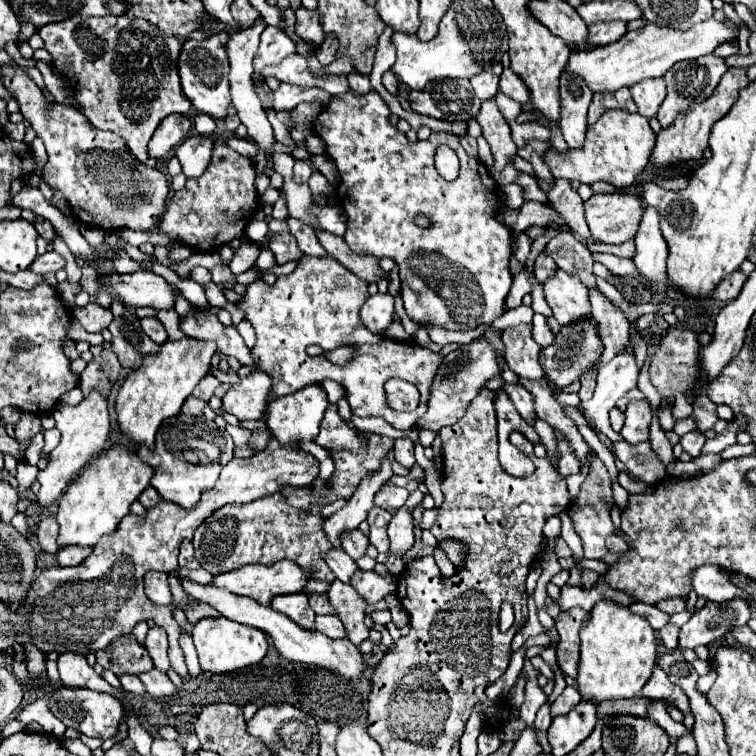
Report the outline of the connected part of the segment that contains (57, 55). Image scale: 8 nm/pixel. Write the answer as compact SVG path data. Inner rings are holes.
M78 15L58 23L46 23L44 27L40 27L38 35L44 39L46 51L52 55L54 69L70 81L70 87L78 103L78 111L82 111L94 127L102 131L112 131L118 137L122 137L138 161L148 159L146 145L164 117L168 117L170 113L192 113L192 103L188 103L188 97L180 91L180 75L176 71L176 59L180 57L180 47L186 39L172 39L156 31L156 27L152 27L152 23L148 23L146 19L82 19Z

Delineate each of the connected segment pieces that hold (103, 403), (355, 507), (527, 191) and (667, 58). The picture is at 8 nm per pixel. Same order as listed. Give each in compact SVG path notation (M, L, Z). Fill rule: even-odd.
M92 391L86 399L82 399L80 405L76 407L56 407L54 409L54 419L56 427L62 433L62 439L58 447L50 453L50 461L40 469L38 481L40 481L40 491L36 495L40 507L50 507L66 489L66 485L92 461L96 459L108 441L108 429L110 429L110 419L108 419L108 401L98 393Z
M384 459L384 463L380 465L380 471L374 471L374 473L368 473L362 481L360 481L360 487L356 489L356 493L352 495L352 499L346 503L346 507L342 507L340 511L336 511L332 517L328 517L324 521L324 533L328 535L330 543L340 547L340 535L344 529L354 529L358 527L368 511L374 507L374 495L376 491L390 481L390 477L394 475L392 471L392 465L390 461Z
M518 173L518 177L516 177L514 183L522 187L524 201L538 201L538 203L542 203L542 205L548 205L548 197L546 197L544 191L540 191L538 183L534 181L534 177L524 175L524 173Z
M708 19L704 23L698 23L696 27L690 27L688 31L680 31L674 27L660 27L648 23L642 29L628 31L620 41L604 45L604 47L594 47L590 51L580 51L572 53L570 61L566 63L566 71L572 71L586 79L588 87L594 93L614 93L620 87L632 87L640 83L642 79L654 79L654 77L664 77L664 73L674 67L678 61L686 59L698 59L702 55L712 53L718 45L722 43L732 43L738 39L740 25L726 19L726 21L716 21Z

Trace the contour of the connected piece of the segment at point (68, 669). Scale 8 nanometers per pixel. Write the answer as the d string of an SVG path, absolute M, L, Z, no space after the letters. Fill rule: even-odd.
M62 653L58 659L60 679L66 687L86 687L94 691L110 693L120 701L126 702L126 692L122 688L110 687L94 669L88 665L84 655L78 653Z

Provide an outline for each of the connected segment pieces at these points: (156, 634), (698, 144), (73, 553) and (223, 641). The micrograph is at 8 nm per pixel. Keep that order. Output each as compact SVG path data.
M152 627L148 631L148 637L144 641L154 665L160 671L168 671L170 669L170 659L168 659L168 641L166 641L166 633L162 627Z
M728 67L728 71L724 73L722 81L718 83L718 87L714 89L712 97L708 97L706 101L702 103L696 103L692 105L688 111L680 113L676 117L676 123L672 123L672 127L668 129L662 129L656 137L656 147L654 147L654 153L652 153L652 161L660 167L664 165L670 165L670 163L678 163L678 161L700 161L702 159L702 153L704 149L708 147L708 137L710 137L710 129L712 125L722 119L730 107L736 103L738 99L738 93L742 87L746 87L750 83L748 75L746 75L746 69L742 67Z
M62 547L56 553L56 561L62 567L72 567L72 565L80 565L90 553L92 553L92 547Z
M224 617L200 619L192 627L192 637L194 637L198 657L200 657L200 667L204 671L212 671L212 673L226 673L226 671L236 671L236 669L254 665L268 651L268 639L262 631L248 627L248 625L244 627L244 625L234 623L230 619L224 619Z

